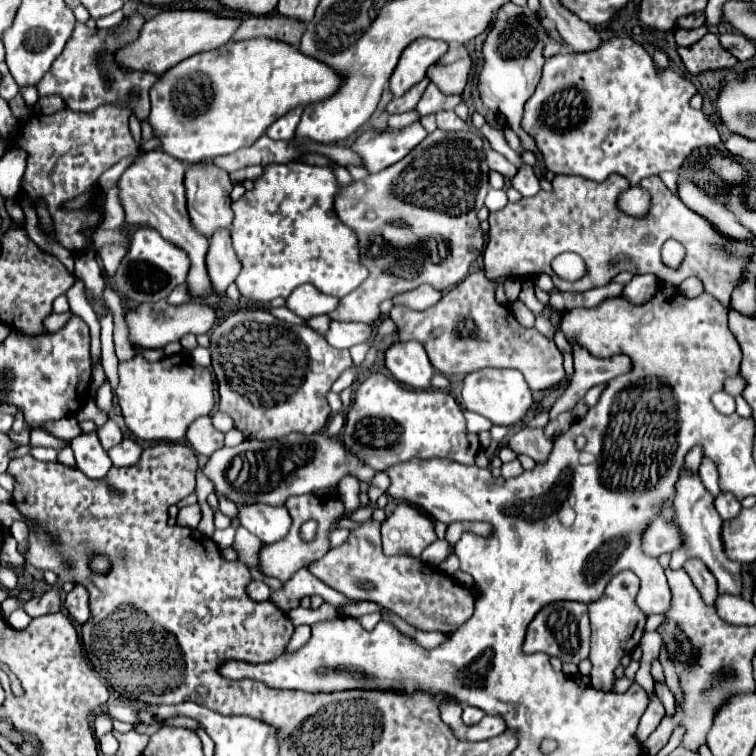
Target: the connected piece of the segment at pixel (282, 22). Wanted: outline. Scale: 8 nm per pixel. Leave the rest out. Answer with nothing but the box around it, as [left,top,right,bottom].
[233,15,305,47]

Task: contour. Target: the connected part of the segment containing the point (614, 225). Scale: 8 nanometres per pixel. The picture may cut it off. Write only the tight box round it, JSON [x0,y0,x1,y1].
[483,175,749,303]

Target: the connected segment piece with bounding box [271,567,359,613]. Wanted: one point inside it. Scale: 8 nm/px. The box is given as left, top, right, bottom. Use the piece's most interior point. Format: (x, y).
(302, 583)

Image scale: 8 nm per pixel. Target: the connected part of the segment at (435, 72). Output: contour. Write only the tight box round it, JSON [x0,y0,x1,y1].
[429,45,471,95]

